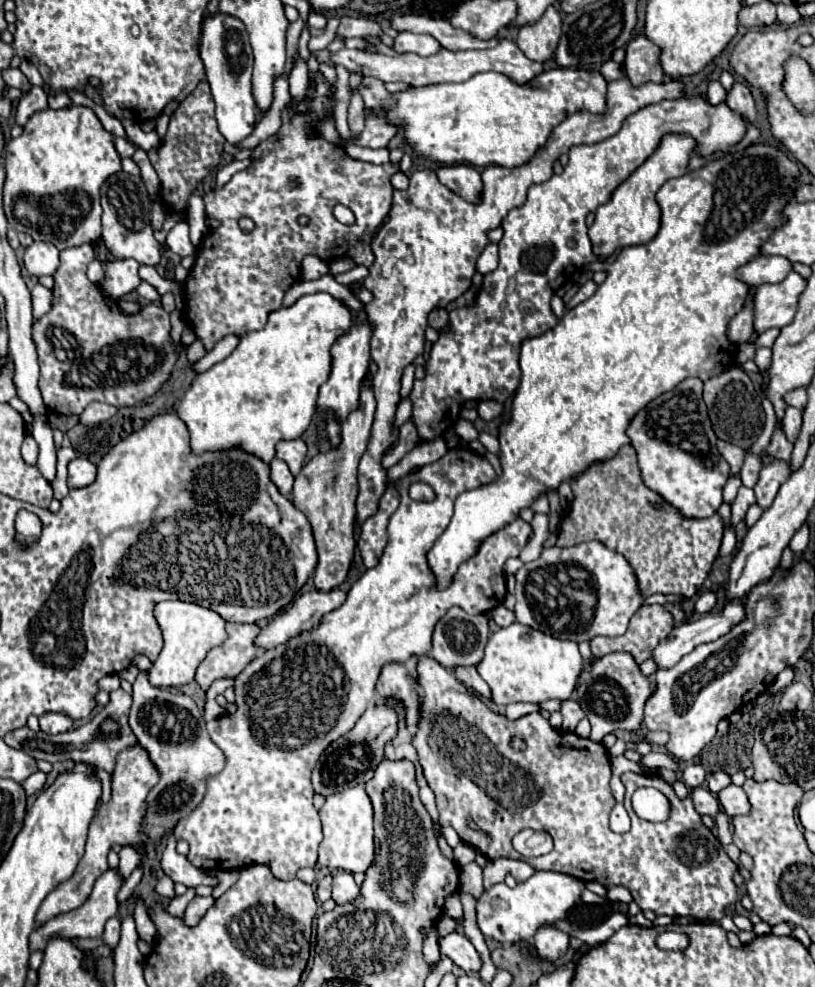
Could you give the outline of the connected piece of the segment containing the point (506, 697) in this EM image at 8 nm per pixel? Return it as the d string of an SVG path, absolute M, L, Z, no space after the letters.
M519 621L489 637L485 657L477 665L477 671L489 685L491 699L497 707L507 707L517 701L541 703L547 699L569 699L575 689L579 669L583 669L583 659L575 641L555 639L521 625Z

